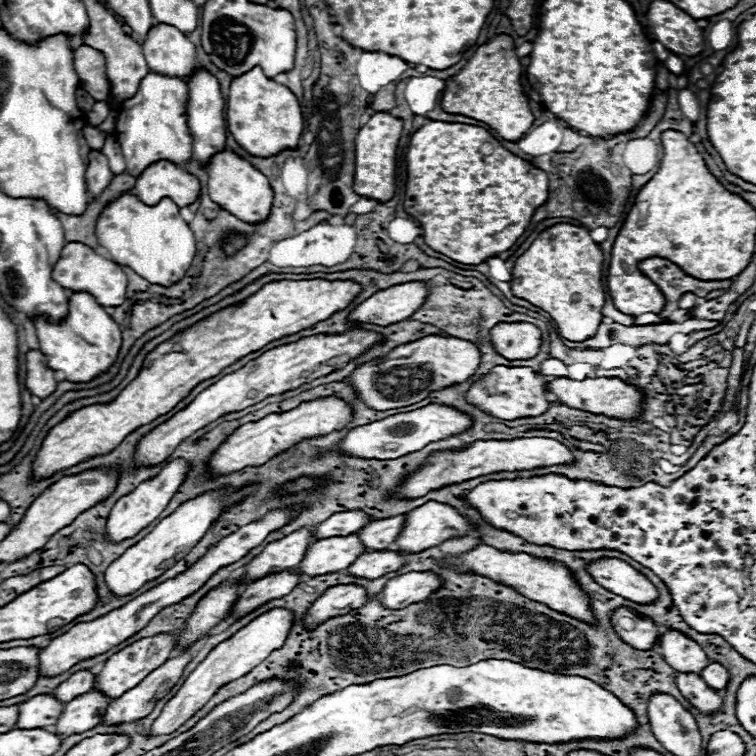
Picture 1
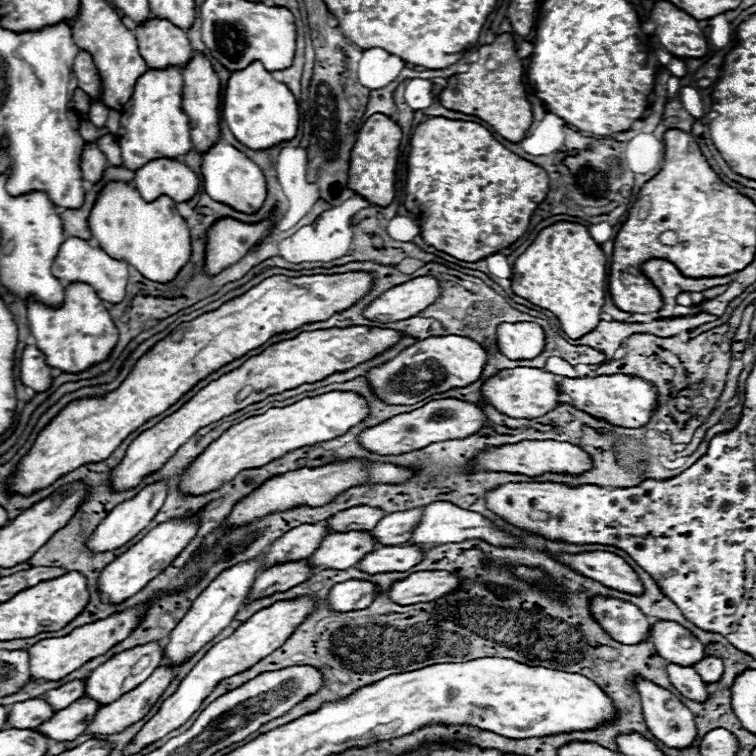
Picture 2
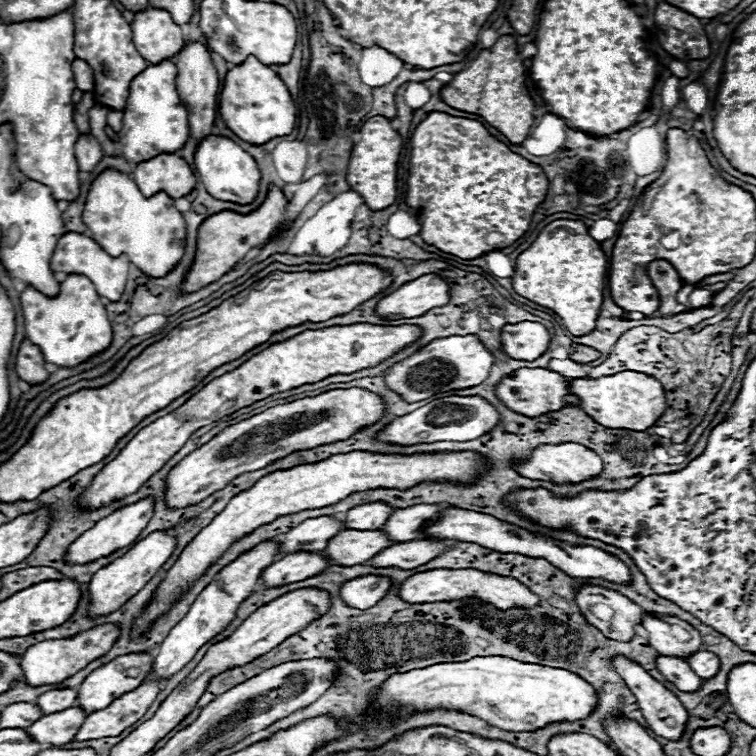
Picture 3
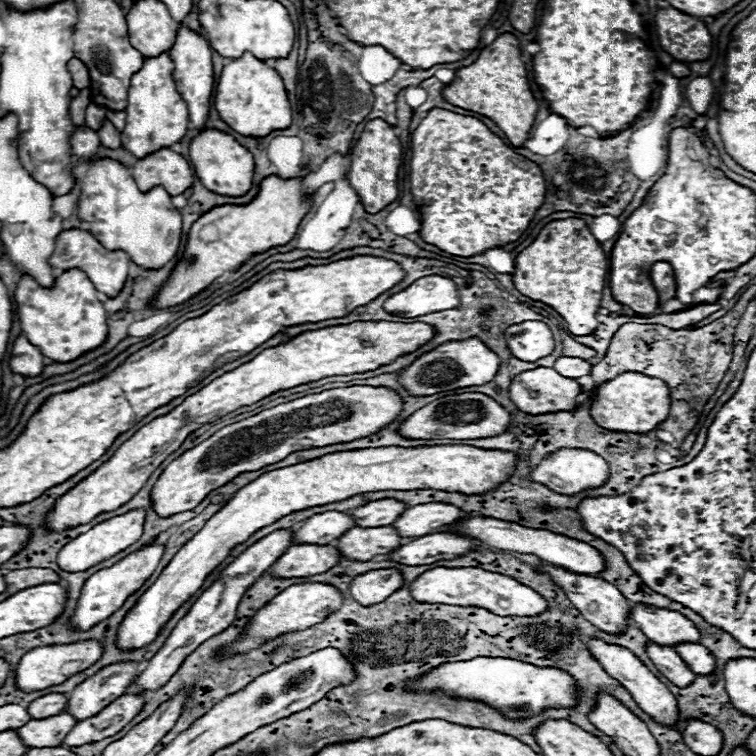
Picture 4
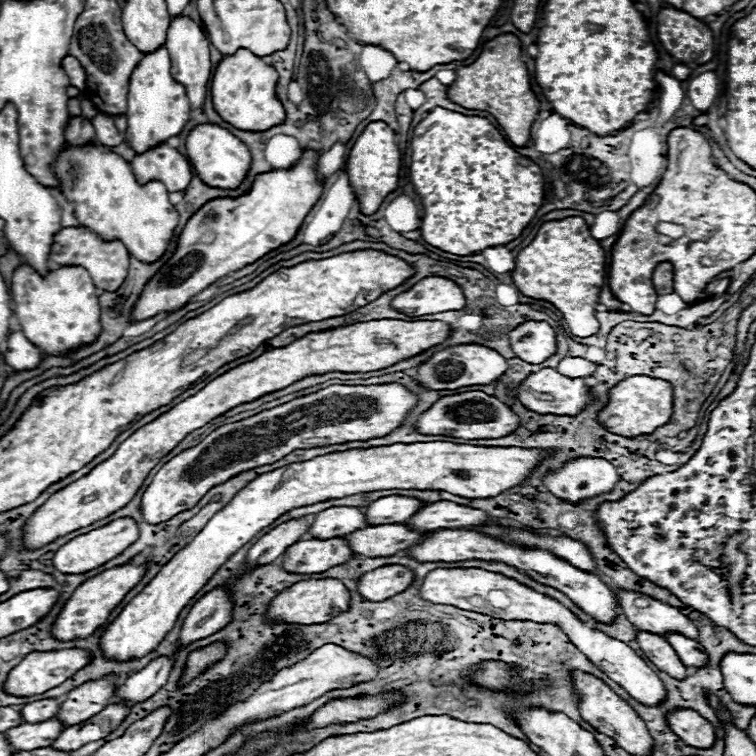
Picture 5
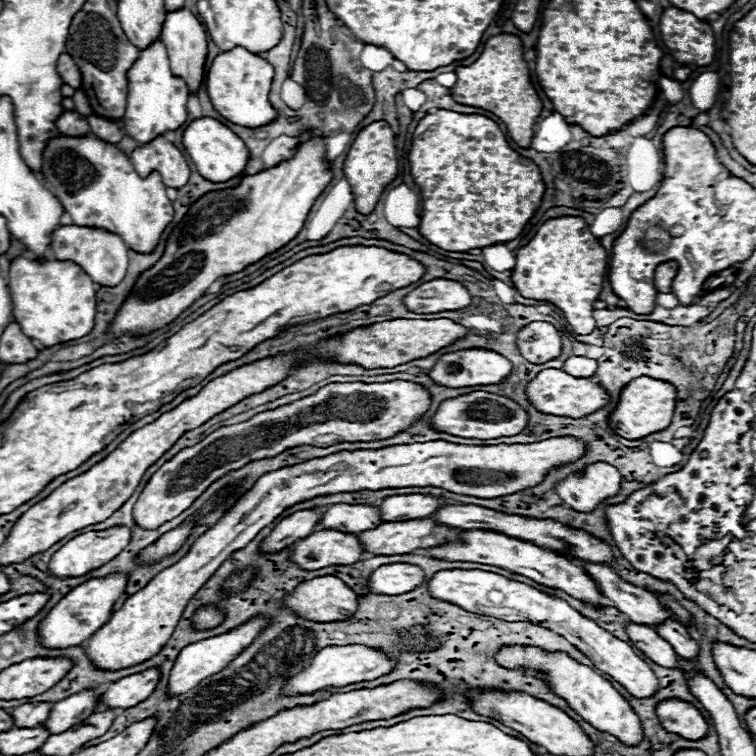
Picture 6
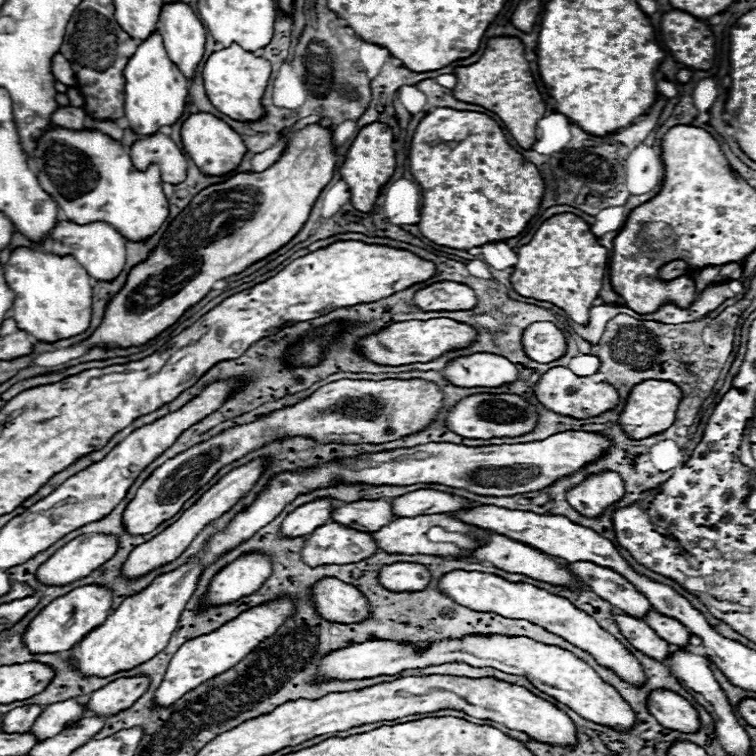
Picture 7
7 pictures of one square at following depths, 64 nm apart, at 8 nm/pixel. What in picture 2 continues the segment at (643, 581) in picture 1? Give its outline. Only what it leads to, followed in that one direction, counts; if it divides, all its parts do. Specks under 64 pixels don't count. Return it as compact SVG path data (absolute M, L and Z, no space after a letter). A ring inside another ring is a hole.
M586 552L578 556L562 556L562 562L572 564L576 572L608 586L618 592L640 596L644 594L644 584L640 582L638 574L626 564L624 558L610 554L610 552Z

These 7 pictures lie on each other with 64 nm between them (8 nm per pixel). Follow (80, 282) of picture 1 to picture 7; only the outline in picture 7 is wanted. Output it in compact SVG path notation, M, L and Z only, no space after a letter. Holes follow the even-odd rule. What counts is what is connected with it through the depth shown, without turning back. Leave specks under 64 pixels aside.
M58 222L52 234L54 248L52 252L56 256L74 256L78 264L94 278L102 282L112 282L126 264L126 240L120 236L112 226L104 222L96 224L74 224L74 222Z

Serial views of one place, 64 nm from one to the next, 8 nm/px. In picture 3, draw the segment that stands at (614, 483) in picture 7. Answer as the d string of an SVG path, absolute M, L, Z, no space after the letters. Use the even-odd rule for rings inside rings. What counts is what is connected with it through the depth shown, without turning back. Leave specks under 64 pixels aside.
M540 444L526 462L514 464L514 470L532 480L576 484L602 472L602 460L582 444Z

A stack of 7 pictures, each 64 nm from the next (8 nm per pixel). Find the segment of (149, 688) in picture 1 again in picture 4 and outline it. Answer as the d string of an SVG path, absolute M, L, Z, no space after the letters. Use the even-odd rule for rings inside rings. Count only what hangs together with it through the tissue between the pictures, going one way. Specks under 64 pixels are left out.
M124 694L116 698L108 708L98 712L96 716L90 716L74 726L74 730L66 736L66 746L82 746L88 742L98 742L102 738L118 734L128 722L134 720L134 716L144 708L146 694Z

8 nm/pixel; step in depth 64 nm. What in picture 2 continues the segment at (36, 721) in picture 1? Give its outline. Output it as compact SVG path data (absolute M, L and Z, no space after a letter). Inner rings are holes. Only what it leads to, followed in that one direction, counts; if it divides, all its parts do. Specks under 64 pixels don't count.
M44 698L16 702L8 710L10 710L10 716L8 716L10 728L38 728L40 724L44 724L56 714Z

